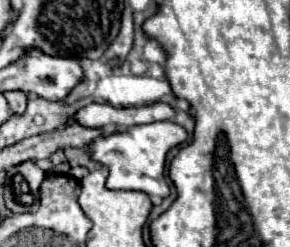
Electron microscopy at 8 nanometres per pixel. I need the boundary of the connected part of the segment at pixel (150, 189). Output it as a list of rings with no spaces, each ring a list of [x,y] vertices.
[[[158,121],[148,125],[134,125],[126,131],[110,133],[110,135],[98,135],[88,143],[90,157],[98,161],[100,165],[108,167],[108,189],[134,189],[148,195],[156,195],[164,199],[170,193],[170,187],[164,179],[164,161],[166,153],[186,141],[186,131],[172,123],[172,121]]]

